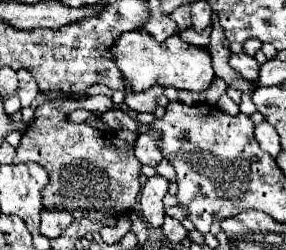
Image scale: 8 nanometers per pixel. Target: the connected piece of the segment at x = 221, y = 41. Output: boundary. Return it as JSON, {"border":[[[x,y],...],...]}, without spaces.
{"border":[[[212,16],[212,36],[210,36],[208,52],[217,77],[222,78],[228,85],[244,85],[244,92],[254,90],[254,86],[228,64],[231,54],[230,42],[226,40],[224,30],[220,28],[220,20],[216,20],[216,16]]]}

